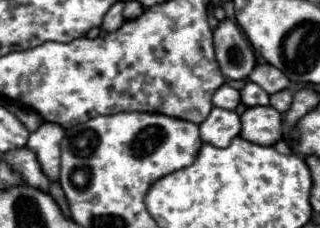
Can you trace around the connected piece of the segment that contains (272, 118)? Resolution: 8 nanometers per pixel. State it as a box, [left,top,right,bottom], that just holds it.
[240,106,282,146]

